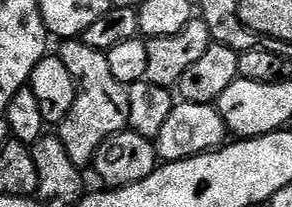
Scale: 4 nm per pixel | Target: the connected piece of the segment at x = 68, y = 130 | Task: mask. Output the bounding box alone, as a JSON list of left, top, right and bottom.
[56,39,128,169]

